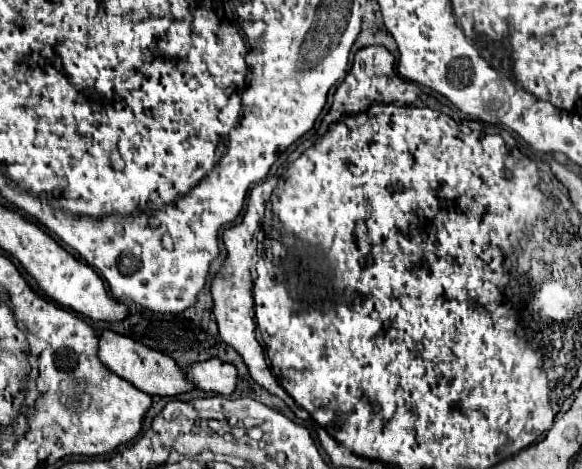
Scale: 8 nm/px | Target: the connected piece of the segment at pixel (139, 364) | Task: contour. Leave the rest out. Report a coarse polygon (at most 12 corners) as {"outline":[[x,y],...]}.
{"outline":[[98,333],[98,359],[148,395],[192,391],[172,357]]}

